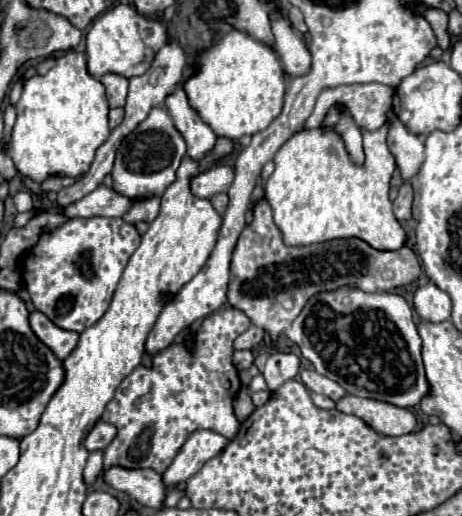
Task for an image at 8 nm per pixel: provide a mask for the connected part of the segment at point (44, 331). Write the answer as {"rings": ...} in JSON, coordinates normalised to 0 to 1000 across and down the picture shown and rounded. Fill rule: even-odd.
{"rings":[[[69,605],[65,609],[65,632],[74,640],[74,647],[130,694],[139,698],[169,667],[169,647],[165,643],[147,643],[147,640],[130,640],[117,624],[108,624],[95,609],[87,605]]]}

